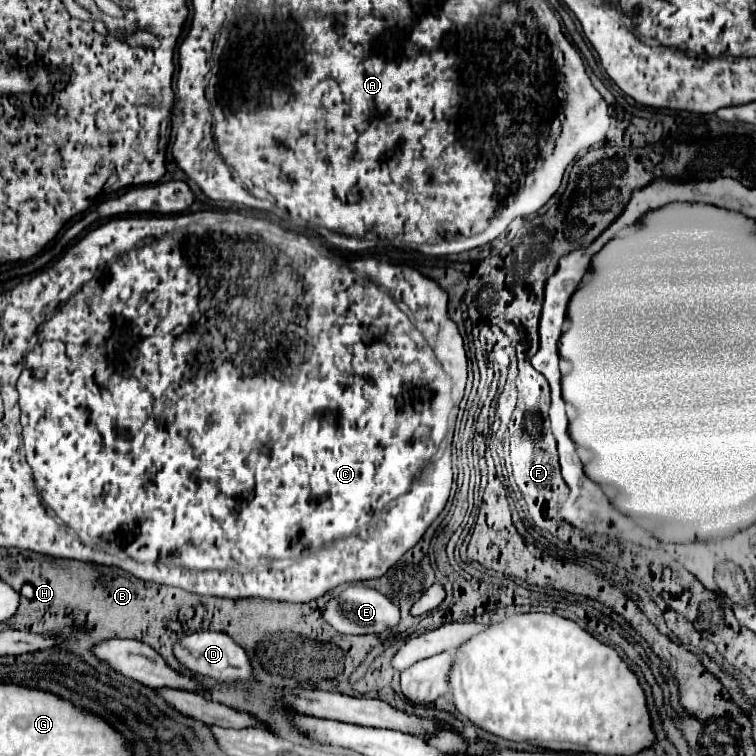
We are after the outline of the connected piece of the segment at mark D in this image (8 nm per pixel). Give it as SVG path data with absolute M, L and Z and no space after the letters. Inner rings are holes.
M195 632L175 644L175 656L181 664L201 676L213 676L217 682L247 680L251 676L251 664L245 650L221 632Z

